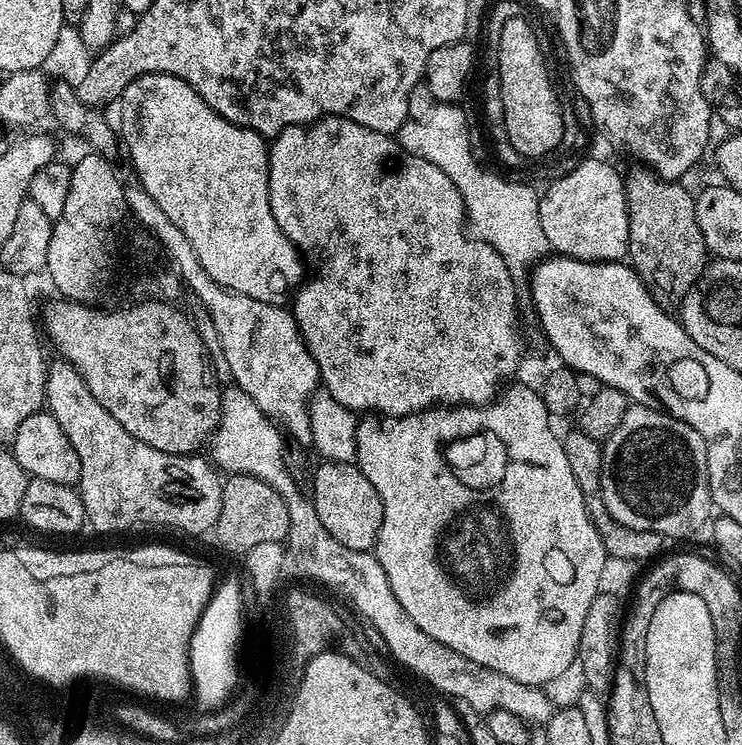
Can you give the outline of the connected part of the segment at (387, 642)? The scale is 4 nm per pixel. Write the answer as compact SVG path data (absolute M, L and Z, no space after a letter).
M235 386L228 389L225 389L221 395L220 422L210 441L213 456L211 459L214 461L215 467L225 473L234 476L262 478L262 482L266 482L266 486L274 486L274 490L278 490L278 494L282 494L282 498L286 502L286 514L290 514L286 552L291 563L292 560L296 563L297 570L302 575L309 576L310 579L317 580L318 583L325 584L326 587L333 588L336 592L341 592L365 616L364 620L378 630L384 639L384 648L387 651L392 651L393 658L402 667L420 674L430 687L437 688L442 695L448 696L447 698L452 700L466 702L482 714L493 712L493 710L506 710L506 714L518 714L518 718L522 718L530 726L547 725L554 711L554 703L552 704L551 698L544 693L547 691L543 687L514 682L514 678L506 678L506 674L498 674L486 666L478 666L478 662L470 662L470 658L462 658L462 654L442 646L442 642L432 640L430 634L418 630L418 626L414 626L410 614L406 614L406 610L402 610L402 602L398 602L398 598L394 598L394 592L390 590L390 584L386 582L386 572L376 561L375 555L372 552L350 550L350 546L342 546L342 542L330 538L330 530L326 530L326 526L322 526L309 497L305 493L304 496L300 493L300 488L296 485L291 470L288 469L288 452L284 449L285 435L268 416L262 414L249 395Z

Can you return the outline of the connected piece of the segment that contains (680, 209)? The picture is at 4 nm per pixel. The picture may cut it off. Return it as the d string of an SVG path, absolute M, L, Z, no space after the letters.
M632 166L624 176L624 193L628 199L628 255L630 267L640 275L641 282L661 306L676 306L684 295L698 282L710 260L708 247L704 244L702 230L698 230L696 201L693 193L683 188L683 183L663 180L655 172L643 167Z

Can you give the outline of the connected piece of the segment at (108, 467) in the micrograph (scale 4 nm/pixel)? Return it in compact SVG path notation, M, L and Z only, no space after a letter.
M52 362L48 365L48 381L46 382L44 398L47 411L51 412L54 419L58 422L58 426L62 426L66 438L70 438L70 446L74 446L74 450L78 450L78 462L82 462L78 491L84 503L84 514L90 528L92 524L92 528L96 532L124 532L127 528L138 527L139 524L161 524L164 528L177 528L178 531L189 532L192 536L198 535L199 532L211 533L216 527L218 514L222 510L222 490L224 489L224 485L222 483L221 473L207 459L204 461L202 458L203 455L175 456L174 454L166 454L162 450L154 450L154 446L146 446L146 442L138 442L138 438L134 438L134 434L130 434L125 430L110 415L110 410L106 410L106 406L102 406L102 402L98 402L98 398L94 398L94 394L90 394L86 382L78 374L78 370L74 370L74 366L70 363L59 363Z

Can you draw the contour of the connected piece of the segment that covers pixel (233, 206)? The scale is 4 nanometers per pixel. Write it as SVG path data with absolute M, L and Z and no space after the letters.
M152 72L148 76L139 76L137 80L130 82L130 86L126 86L126 90L120 96L119 108L118 132L122 137L123 147L124 144L128 147L128 156L132 159L133 166L136 167L136 176L140 179L137 180L139 187L146 189L150 198L154 198L154 202L158 202L158 206L162 206L162 210L166 210L166 218L170 218L170 222L174 222L174 226L178 226L178 230L182 230L182 234L186 234L186 238L190 238L190 246L194 246L194 254L198 254L198 262L202 262L206 274L210 274L210 278L214 278L214 282L218 282L223 288L229 288L232 292L246 294L250 298L258 298L267 304L280 304L284 295L287 297L289 293L300 287L306 276L304 264L300 261L302 253L300 249L293 246L290 238L286 238L286 234L280 229L278 222L274 222L274 214L270 210L270 198L268 197L269 145L266 143L265 137L259 136L254 130L243 128L240 124L231 124L229 120L216 113L185 80L165 72Z

